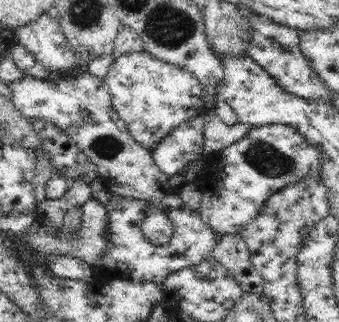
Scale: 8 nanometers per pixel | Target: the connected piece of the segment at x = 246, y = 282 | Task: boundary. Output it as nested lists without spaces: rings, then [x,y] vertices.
[[[224,235],[219,241],[212,258],[218,263],[224,263],[224,267],[236,277],[246,293],[262,293],[262,277],[250,263],[250,254],[244,239],[240,235]]]

